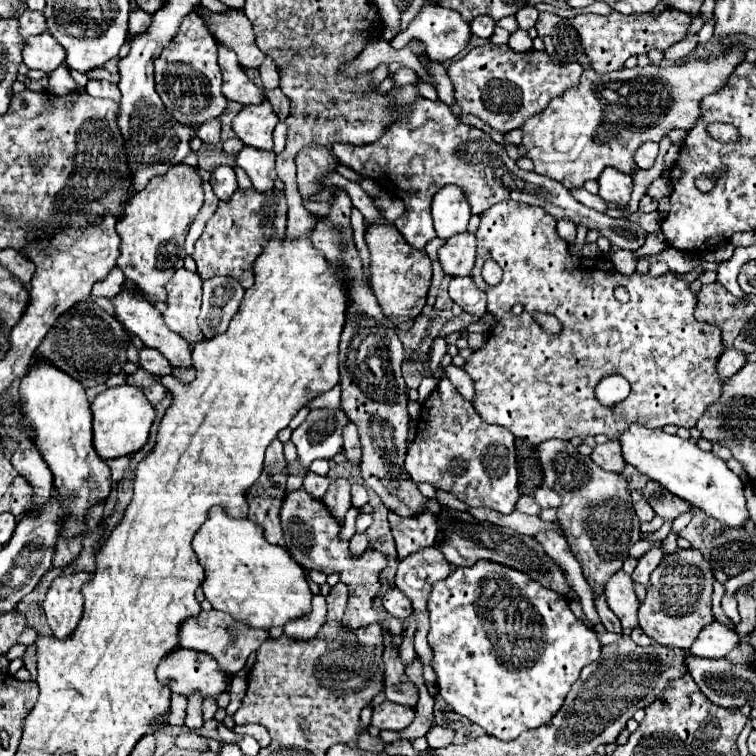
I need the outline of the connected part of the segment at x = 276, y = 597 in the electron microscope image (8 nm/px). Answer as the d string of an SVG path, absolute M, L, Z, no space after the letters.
M212 508L208 512L206 522L196 532L192 548L204 566L206 578L202 582L202 588L206 600L212 604L214 610L222 610L246 626L266 628L266 630L270 630L272 626L284 626L294 618L302 618L310 614L310 604L314 594L308 588L302 566L296 564L296 560L288 554L288 550L270 544L262 536L262 528L250 522L248 518L234 520L222 508Z

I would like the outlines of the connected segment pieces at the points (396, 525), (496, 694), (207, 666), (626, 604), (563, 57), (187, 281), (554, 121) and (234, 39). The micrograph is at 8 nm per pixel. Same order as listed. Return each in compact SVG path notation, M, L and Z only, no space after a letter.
M430 510L406 518L398 516L396 512L388 512L388 522L400 560L430 546L430 540L436 540L438 534L434 528L434 514Z
M478 560L474 566L456 568L448 578L434 582L428 598L428 612L428 644L434 652L432 668L438 678L438 694L458 714L470 718L490 736L504 742L518 738L524 730L548 724L562 708L580 670L602 654L596 632L572 614L564 596L544 588L526 572L490 560Z
M176 648L166 654L156 668L156 678L174 694L184 696L216 696L226 686L226 674L218 668L212 656L186 648Z
M616 572L606 582L606 600L610 610L620 618L622 622L622 638L630 638L632 630L638 628L638 598L634 592L632 578L626 572Z
M540 12L536 30L546 46L546 52L552 56L556 64L580 62L584 58L588 60L580 44L578 32L568 18L562 18L554 12Z
M180 268L168 282L168 310L164 322L170 330L180 334L189 344L204 340L196 318L202 300L202 278L198 272Z
M732 48L730 52L724 52L724 56L712 60L690 60L682 66L648 64L644 68L634 66L608 74L596 74L592 68L584 70L582 84L578 88L572 88L570 92L558 96L558 100L552 100L542 112L538 112L538 116L532 116L522 126L522 144L528 148L526 156L534 162L534 172L550 176L550 179L566 184L566 188L582 186L586 180L598 180L606 166L614 166L624 174L638 172L634 162L636 150L648 140L660 142L660 138L674 128L692 130L700 116L700 100L726 84L734 66L742 62L742 54L742 48Z
M198 6L196 12L204 18L210 34L214 34L222 46L238 54L238 62L242 66L258 68L262 64L266 54L256 46L252 24L242 10L210 12L208 8Z

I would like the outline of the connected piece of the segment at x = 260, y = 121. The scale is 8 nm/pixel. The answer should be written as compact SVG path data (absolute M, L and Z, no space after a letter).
M262 100L260 104L244 106L232 122L236 136L246 146L254 146L260 150L273 149L273 132L276 124L278 124L278 116L274 114L268 100Z

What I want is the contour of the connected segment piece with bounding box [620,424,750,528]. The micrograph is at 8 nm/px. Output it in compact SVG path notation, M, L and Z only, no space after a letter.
M634 424L620 436L620 442L626 464L638 468L650 480L662 484L690 506L702 510L706 516L720 520L726 528L744 528L750 520L742 480L726 466L724 460L712 452L700 450L694 440L682 440L680 436L670 436L662 430L648 430Z

